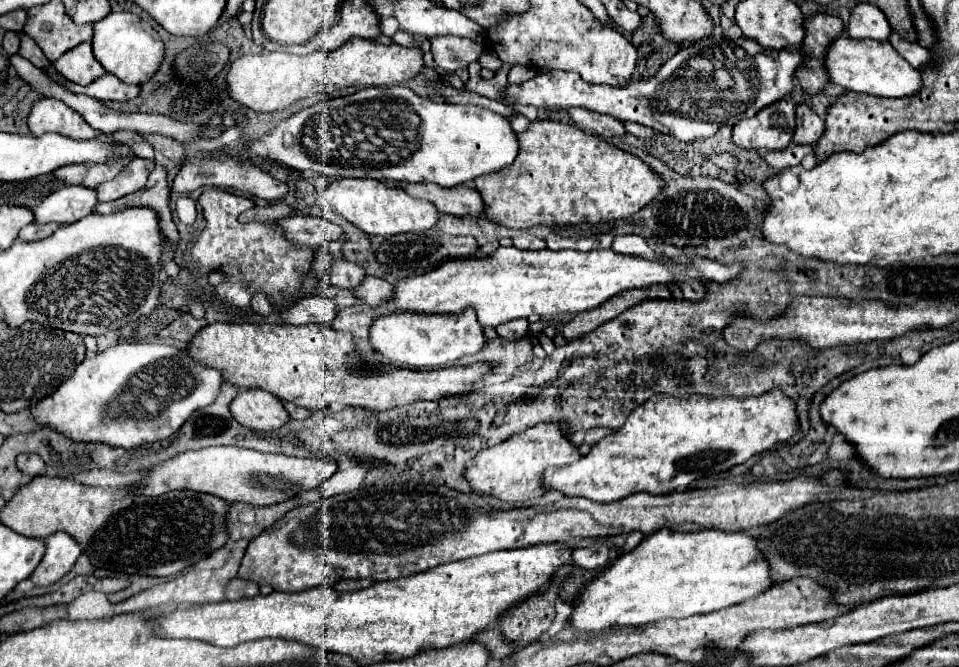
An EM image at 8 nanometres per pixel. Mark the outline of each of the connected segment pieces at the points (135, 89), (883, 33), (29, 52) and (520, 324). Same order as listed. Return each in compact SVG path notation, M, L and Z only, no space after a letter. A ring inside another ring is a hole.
M53 66L48 68L48 73L56 81L62 82L71 92L75 94L85 94L85 96L91 96L91 98L97 98L97 100L131 100L139 94L139 86L135 84L125 84L121 82L117 76L113 74L105 74L101 76L101 80L95 80L93 84L89 86L80 86L66 80L63 76L57 73Z
M857 4L851 10L847 34L851 38L873 38L879 42L885 42L891 34L889 22L883 12L877 12L873 4Z
M19 34L19 38L21 38L21 48L19 48L19 54L23 56L23 58L27 58L29 62L33 62L37 68L47 68L49 66L49 62L47 62L47 58L45 58L45 54L41 52L41 48L27 36L27 34Z
M513 320L509 324L501 324L497 326L497 334L505 340L519 340L527 334L527 328L529 328L529 322L527 320Z

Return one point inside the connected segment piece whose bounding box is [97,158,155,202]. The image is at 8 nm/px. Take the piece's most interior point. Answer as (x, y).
(133, 178)

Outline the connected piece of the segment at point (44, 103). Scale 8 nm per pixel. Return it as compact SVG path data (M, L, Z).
M53 98L37 100L27 118L29 130L33 136L43 136L47 132L57 132L75 140L93 140L101 132L91 128L75 110L69 110L67 104Z

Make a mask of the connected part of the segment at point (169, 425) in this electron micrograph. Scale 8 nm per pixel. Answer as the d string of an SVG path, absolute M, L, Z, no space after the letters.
M117 344L99 352L95 358L85 358L65 380L53 396L41 400L31 408L31 416L39 426L55 428L73 442L101 442L117 448L137 448L141 444L153 444L169 438L183 422L203 406L209 406L223 384L219 370L211 370L195 362L185 350L177 350L167 344Z

